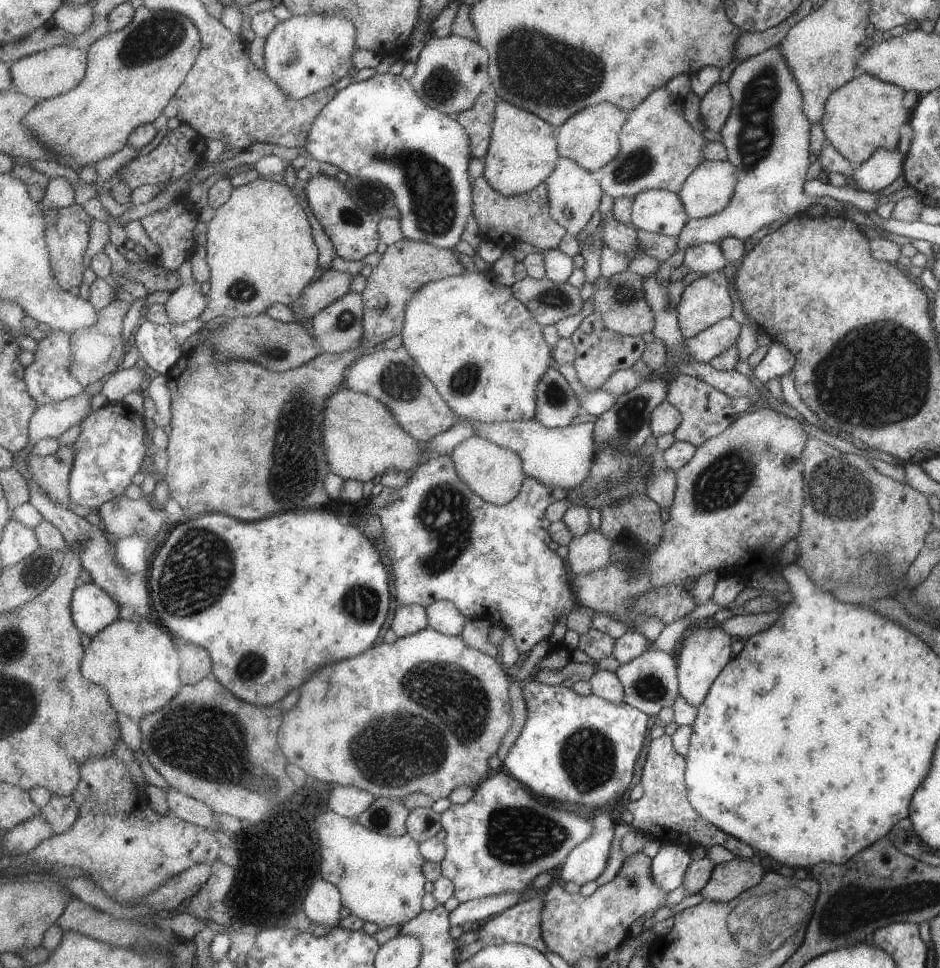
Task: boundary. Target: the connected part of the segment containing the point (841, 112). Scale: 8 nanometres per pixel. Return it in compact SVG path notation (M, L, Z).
M861 72L851 82L834 90L825 102L825 112L819 122L826 142L854 166L866 161L871 153L879 149L893 150L899 140L899 126L907 118L901 98L902 87Z

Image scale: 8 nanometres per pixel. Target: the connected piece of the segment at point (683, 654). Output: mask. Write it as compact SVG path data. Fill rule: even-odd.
M701 621L694 623L682 638L679 649L675 653L678 696L683 697L691 706L697 707L701 704L717 674L729 664L731 637L715 623L707 625Z

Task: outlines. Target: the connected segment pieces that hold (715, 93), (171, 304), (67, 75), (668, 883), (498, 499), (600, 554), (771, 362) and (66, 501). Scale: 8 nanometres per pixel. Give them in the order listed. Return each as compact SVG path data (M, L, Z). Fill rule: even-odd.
M714 83L699 101L699 114L705 128L719 132L729 116L732 98L726 83Z
M190 280L169 294L165 304L168 322L185 324L198 319L208 307L209 299L201 292L201 283Z
M55 44L54 47L38 51L15 61L11 67L14 89L44 101L77 88L86 77L88 53L74 45Z
M659 843L657 854L650 864L653 880L663 891L671 892L682 884L686 869L689 868L690 848L687 846Z
M477 435L461 441L449 454L458 477L479 498L494 505L504 505L518 496L522 482L526 480L526 473L522 469L522 459L519 455L506 447L481 438Z
M590 529L580 537L572 537L566 544L568 548L567 564L573 576L577 573L602 569L610 564L611 539L598 529Z
M771 340L763 359L750 370L751 374L765 385L775 376L781 377L783 374L789 374L794 362L794 354L787 347Z
M60 444L59 450L52 455L29 455L27 459L27 470L30 470L32 479L51 497L53 502L68 509L73 508L70 499L70 478L76 455L74 446Z

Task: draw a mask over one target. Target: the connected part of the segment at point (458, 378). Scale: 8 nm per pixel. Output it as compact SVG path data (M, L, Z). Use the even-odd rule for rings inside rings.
M467 270L463 275L422 286L408 302L401 335L405 348L438 387L457 418L494 423L534 418L535 389L543 373L554 365L553 351L543 339L541 328L530 311L512 295L510 287L500 285L490 273Z

